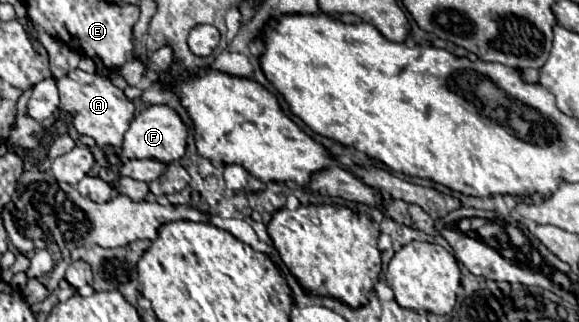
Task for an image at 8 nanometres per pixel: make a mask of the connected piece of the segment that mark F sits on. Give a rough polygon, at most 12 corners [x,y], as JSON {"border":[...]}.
{"border":[[147,106],[121,154],[179,162],[187,128],[169,106]]}

